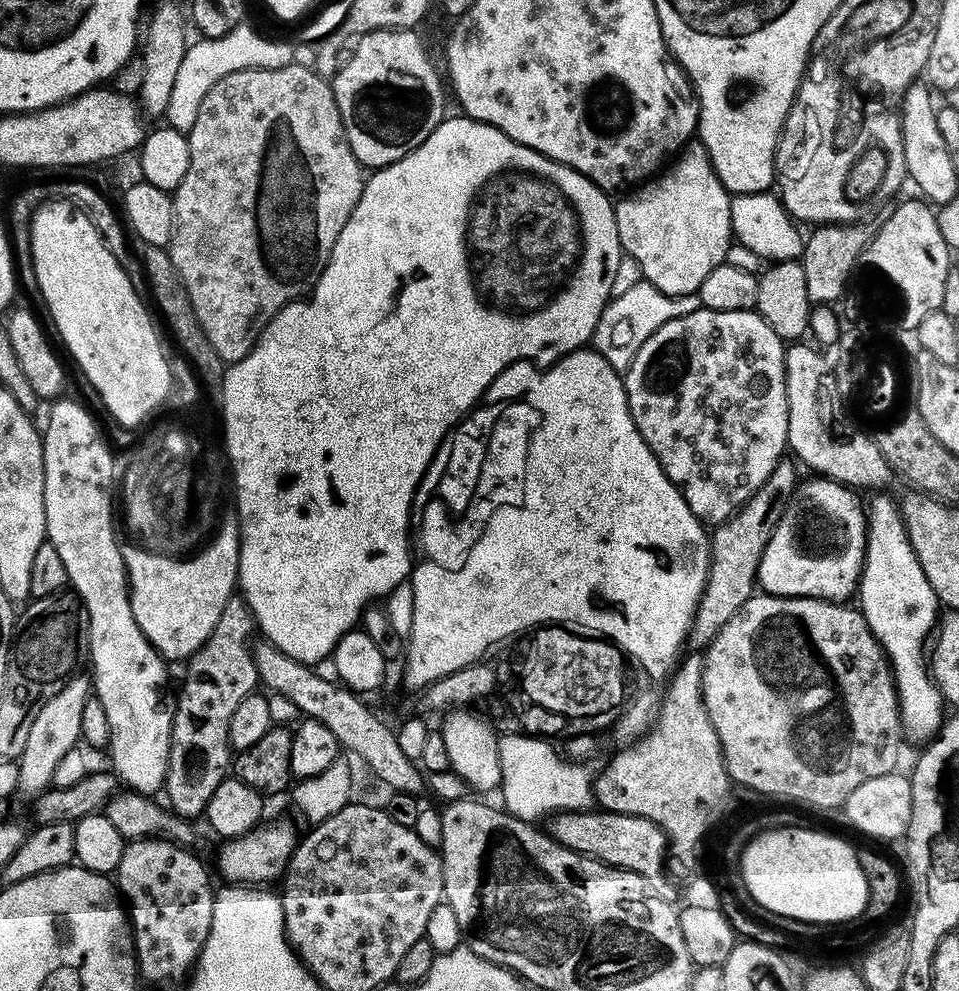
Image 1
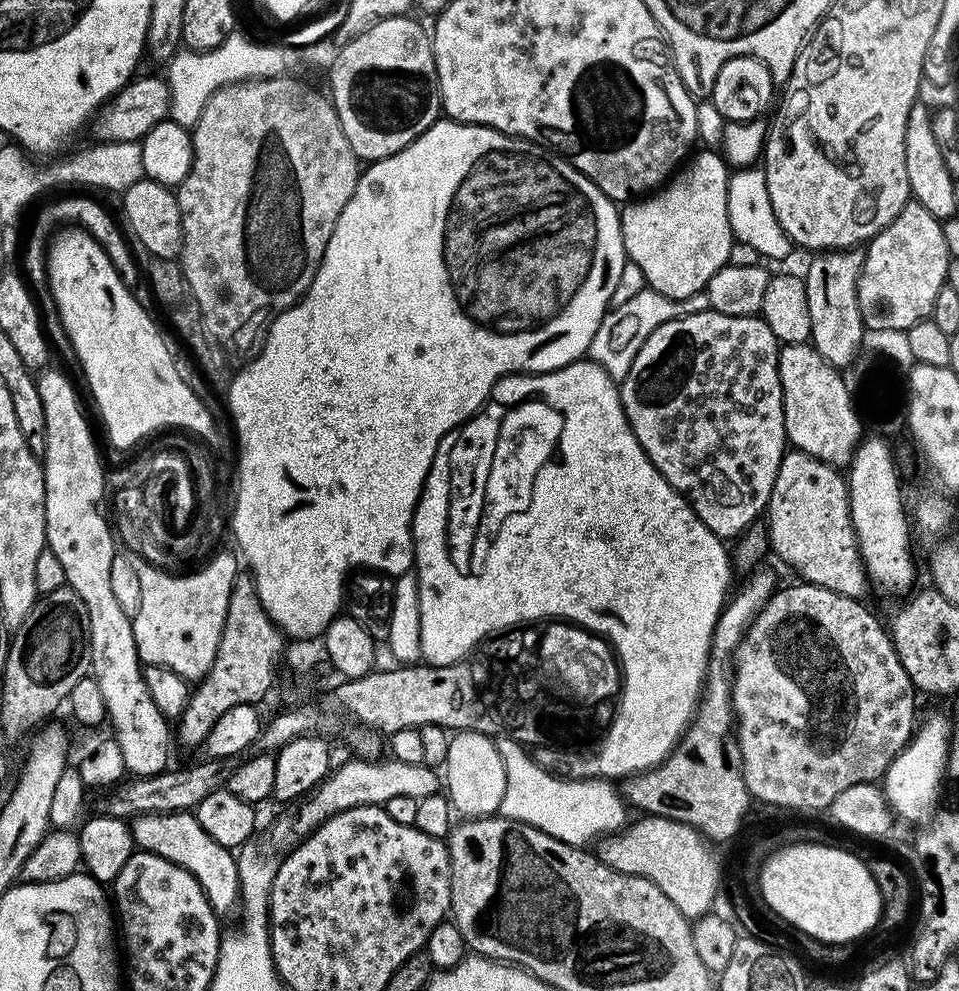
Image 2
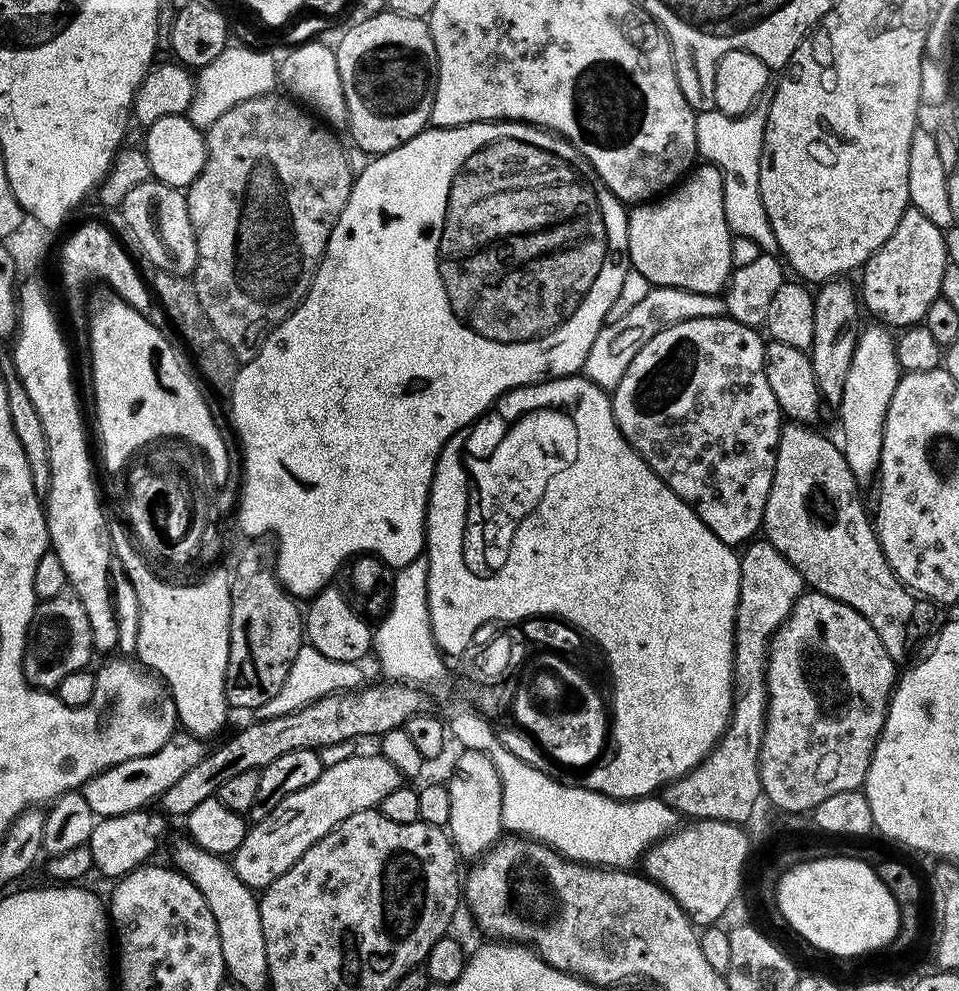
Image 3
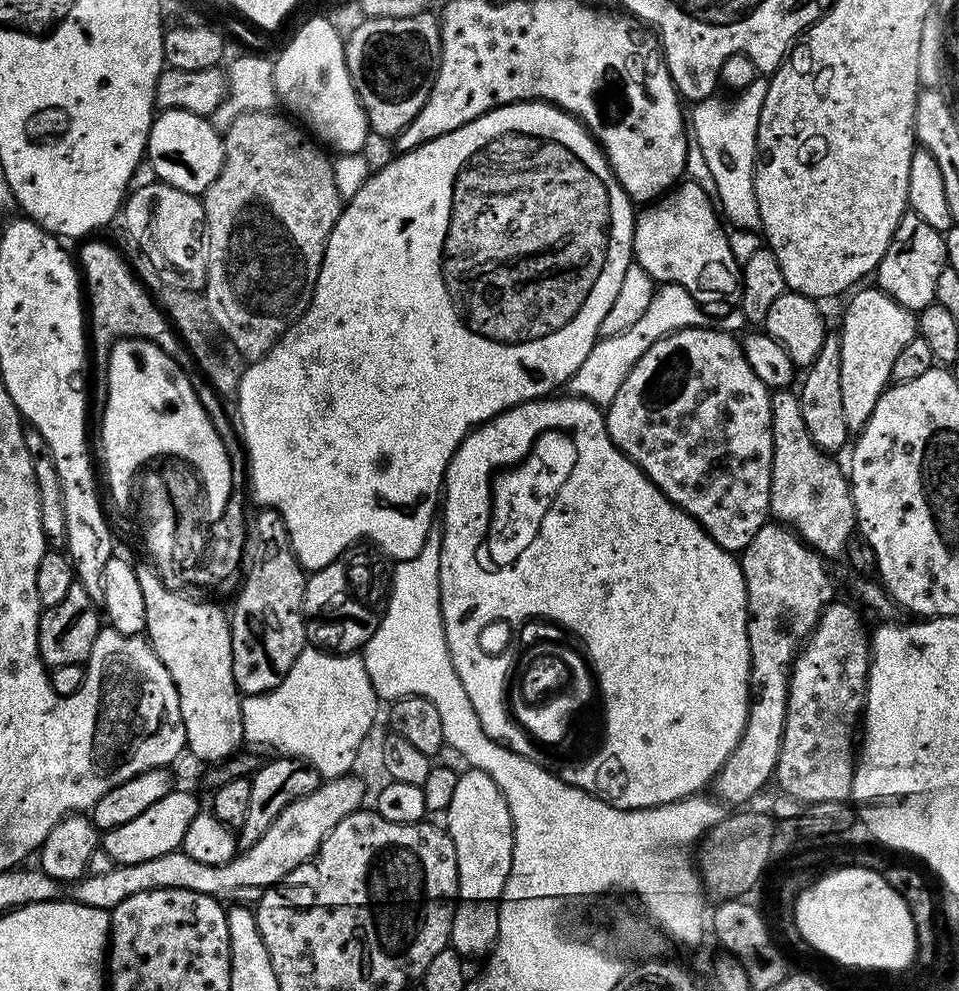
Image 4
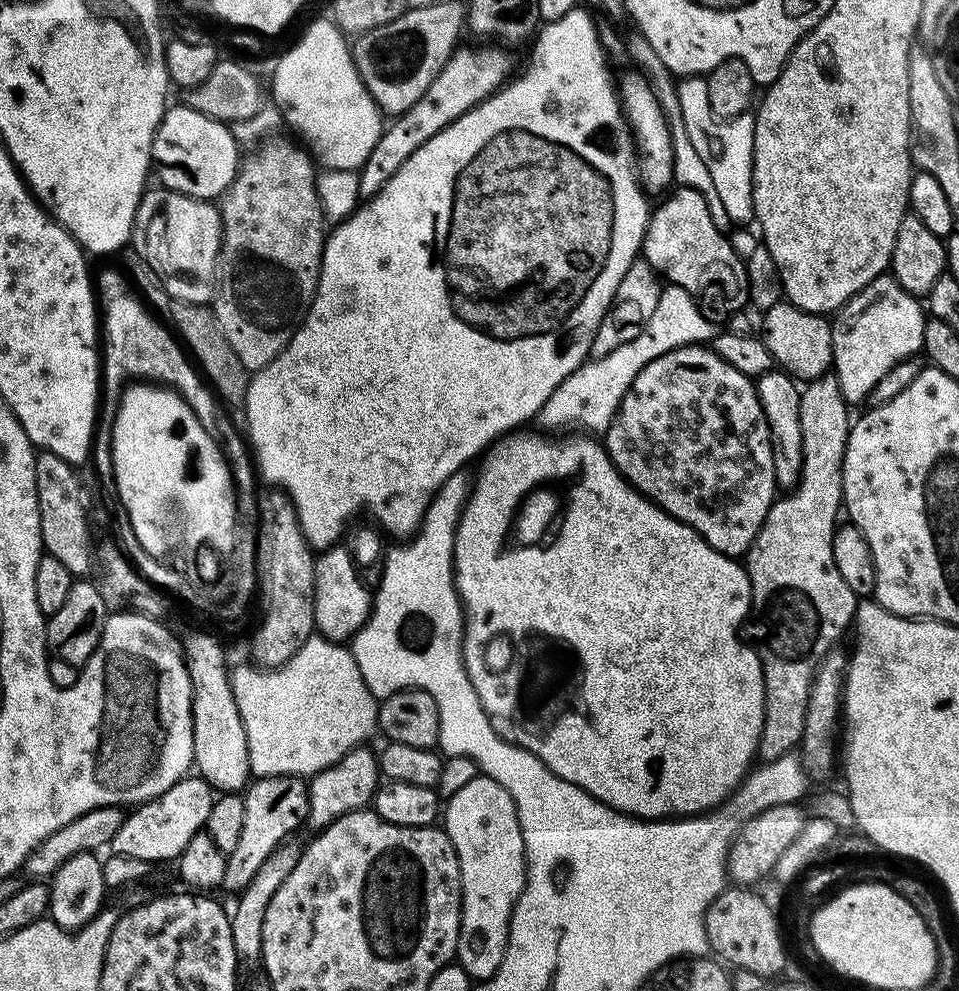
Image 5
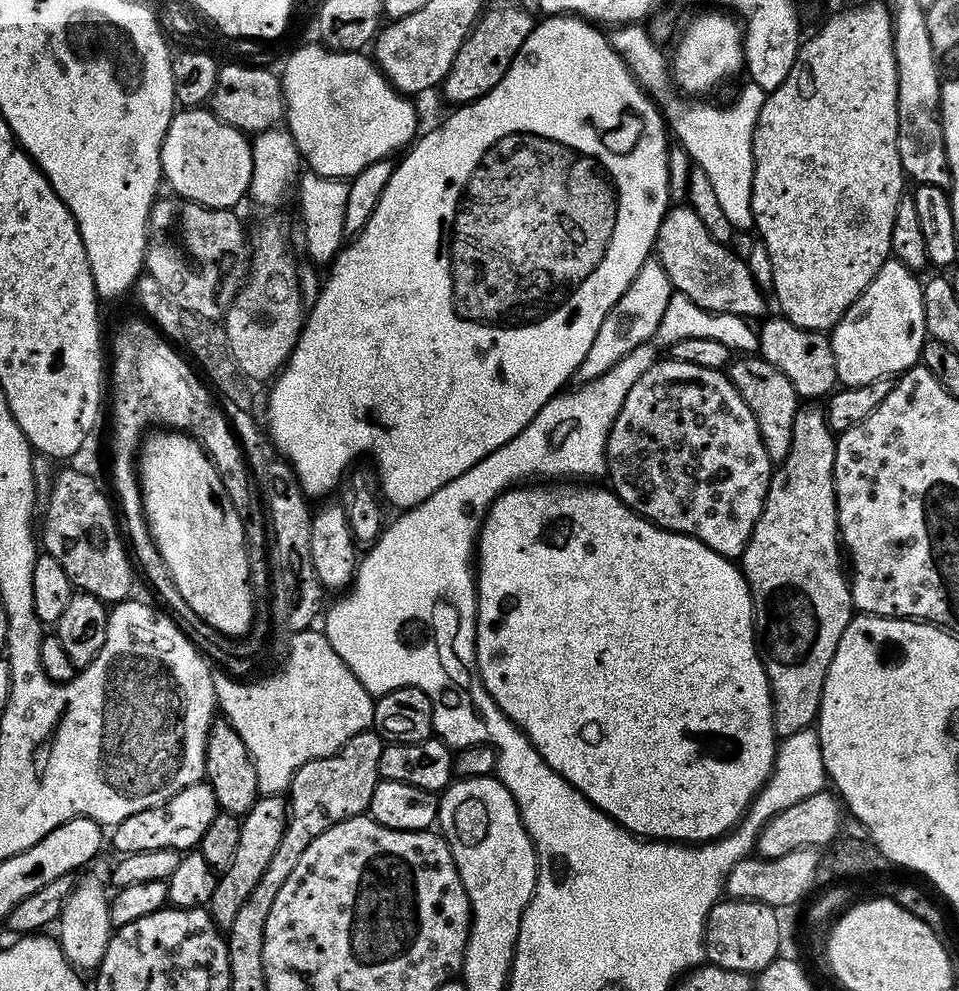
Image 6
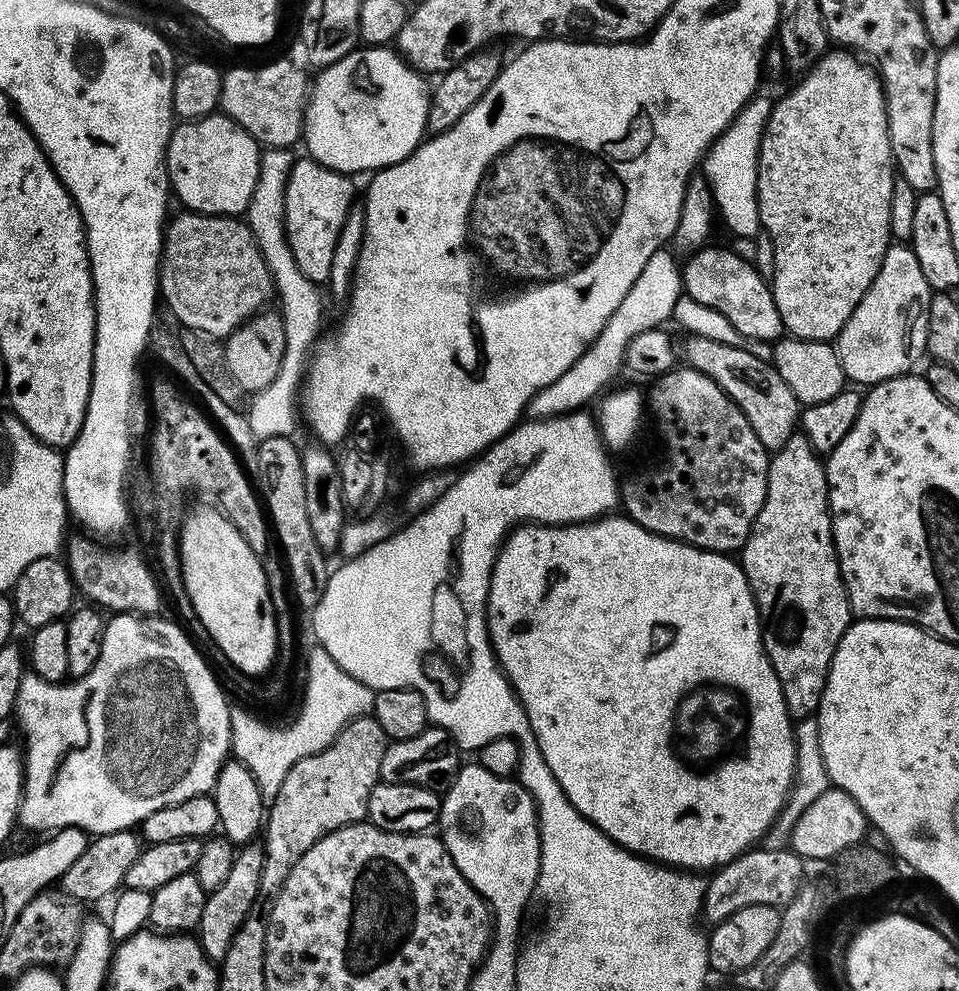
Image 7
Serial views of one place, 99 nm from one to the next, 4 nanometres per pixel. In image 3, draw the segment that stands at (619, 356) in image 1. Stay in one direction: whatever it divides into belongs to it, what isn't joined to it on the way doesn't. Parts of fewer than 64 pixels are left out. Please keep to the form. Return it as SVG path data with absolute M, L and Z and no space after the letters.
M653 286L650 294L646 294L646 298L642 298L638 306L633 306L617 324L605 323L601 328L598 338L594 338L594 346L590 346L590 354L586 354L583 375L600 388L615 390L618 382L622 382L622 374L626 374L630 362L634 362L634 354L638 354L638 350L642 350L642 346L646 346L646 342L654 338L656 332L683 320L722 316L725 312L725 301L719 295L707 296L681 288Z

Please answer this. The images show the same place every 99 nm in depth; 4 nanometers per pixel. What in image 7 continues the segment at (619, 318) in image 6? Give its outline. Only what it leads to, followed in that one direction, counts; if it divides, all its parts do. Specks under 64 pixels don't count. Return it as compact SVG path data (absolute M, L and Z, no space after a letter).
M662 247L650 254L646 266L642 266L642 274L634 278L634 286L626 290L626 298L622 298L622 302L618 302L618 310L614 310L614 314L606 318L606 326L602 326L598 338L594 338L594 342L582 354L582 358L578 358L578 362L574 362L574 366L570 366L570 370L566 370L562 378L557 378L555 382L550 382L550 386L534 394L526 409L531 419L545 420L551 416L564 416L568 412L587 409L588 403L592 399L595 401L619 372L625 371L626 346L630 346L630 341L637 334L642 334L642 330L667 325L667 320L673 319L674 306L678 298L685 295L684 274L681 261L676 261L668 251L667 247Z

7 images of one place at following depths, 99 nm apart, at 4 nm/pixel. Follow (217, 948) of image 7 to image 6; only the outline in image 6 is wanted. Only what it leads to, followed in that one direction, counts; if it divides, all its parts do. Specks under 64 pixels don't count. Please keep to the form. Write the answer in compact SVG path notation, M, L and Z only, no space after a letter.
M257 795L250 810L243 813L234 862L230 862L230 866L217 879L214 886L214 898L206 906L212 913L212 921L221 930L227 930L230 922L234 922L238 910L242 907L242 902L246 902L246 898L250 898L250 890L254 890L254 886L258 886L258 878L262 878L266 866L270 866L270 858L274 858L274 850L278 850L278 842L282 842L282 834L287 825L288 801L283 795Z

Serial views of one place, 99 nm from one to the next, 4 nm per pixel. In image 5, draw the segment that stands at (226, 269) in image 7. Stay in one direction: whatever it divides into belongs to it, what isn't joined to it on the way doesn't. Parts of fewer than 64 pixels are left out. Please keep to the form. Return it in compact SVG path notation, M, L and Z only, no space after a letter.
M172 188L145 191L132 223L131 247L158 274L160 287L173 300L191 304L208 304L218 287L218 261L222 242L222 222L219 207L212 200L200 200L175 192Z

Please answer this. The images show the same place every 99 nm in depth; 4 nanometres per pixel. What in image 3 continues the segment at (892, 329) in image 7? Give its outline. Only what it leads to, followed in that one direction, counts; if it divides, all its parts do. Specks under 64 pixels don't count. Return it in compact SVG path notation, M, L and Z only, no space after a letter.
M872 322L869 328L867 325L856 343L854 362L850 362L850 374L846 374L846 390L842 390L838 405L840 432L844 435L842 451L854 478L861 485L867 486L871 480L873 483L874 477L880 471L884 423L890 398L894 398L894 390L901 375L893 333L879 322Z

